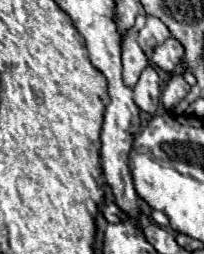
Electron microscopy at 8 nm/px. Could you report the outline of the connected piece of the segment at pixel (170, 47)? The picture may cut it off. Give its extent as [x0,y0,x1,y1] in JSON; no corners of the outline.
[152,38,184,72]

